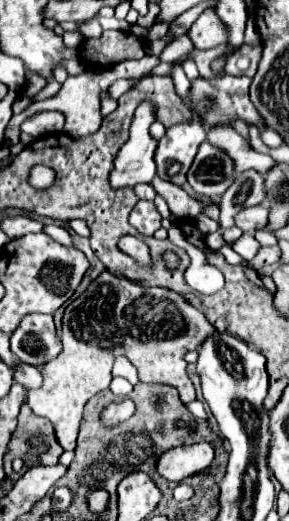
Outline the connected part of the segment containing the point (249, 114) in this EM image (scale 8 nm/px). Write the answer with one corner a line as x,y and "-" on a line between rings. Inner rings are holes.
223,74
223,76
219,76
219,80
201,80
199,78
199,80
191,80
191,90
189,90
187,98
183,98
183,102
191,108
193,114
199,116
199,120
207,128
215,128
221,124
229,126
233,120
239,118
251,126
267,130
265,118
257,112
257,108
249,100
249,86
251,86
251,78
247,78
247,76

